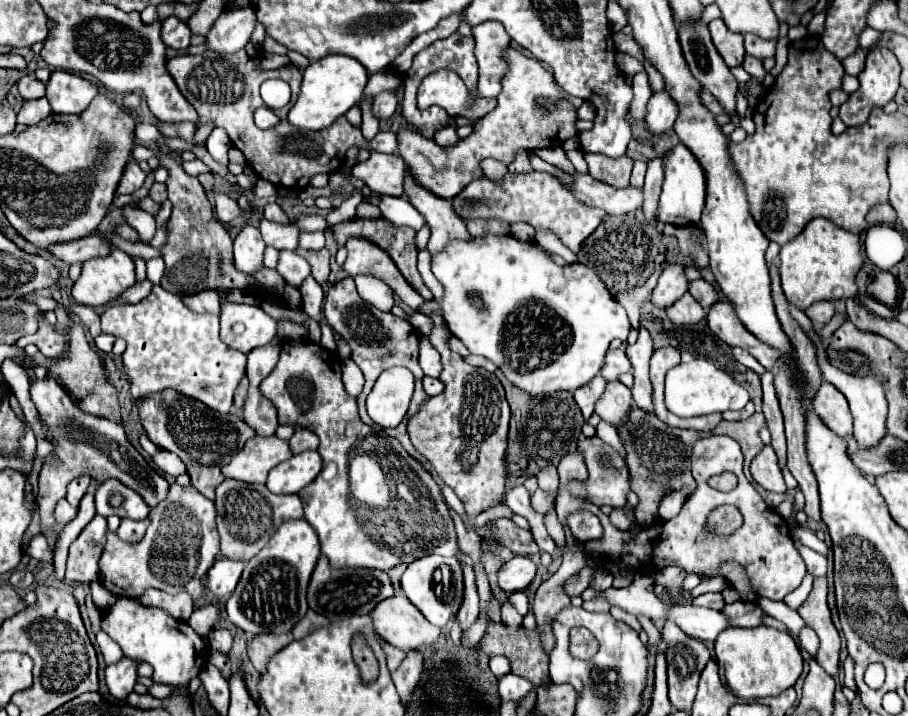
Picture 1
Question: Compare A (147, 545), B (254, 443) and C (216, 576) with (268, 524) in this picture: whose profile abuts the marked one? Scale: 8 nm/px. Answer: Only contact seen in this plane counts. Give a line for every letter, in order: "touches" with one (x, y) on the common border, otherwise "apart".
A: touches (216, 526)
B: touches (245, 481)
C: touches (232, 557)

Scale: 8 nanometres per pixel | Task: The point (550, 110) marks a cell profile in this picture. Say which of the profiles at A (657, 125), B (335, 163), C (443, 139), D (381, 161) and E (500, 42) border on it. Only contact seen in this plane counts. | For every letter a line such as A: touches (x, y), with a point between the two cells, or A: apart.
A: apart
B: touches (398, 142)
C: touches (446, 146)
D: touches (403, 161)
E: touches (505, 72)

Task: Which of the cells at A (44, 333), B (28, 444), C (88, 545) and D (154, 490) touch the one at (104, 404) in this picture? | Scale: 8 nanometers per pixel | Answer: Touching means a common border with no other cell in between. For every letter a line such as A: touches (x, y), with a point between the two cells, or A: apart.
A: touches (64, 349)
B: apart
C: apart
D: touches (83, 410)

